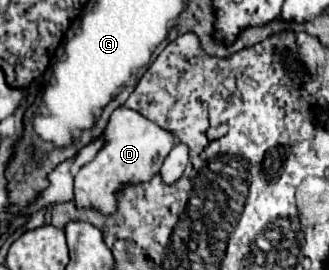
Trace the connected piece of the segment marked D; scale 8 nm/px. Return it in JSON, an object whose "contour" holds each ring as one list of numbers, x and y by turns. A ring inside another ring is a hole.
{"contour":[[116,108,110,116,106,136,104,136,104,146,96,154,96,158,88,164,84,164,78,174,74,176,74,200,78,206,94,206,102,214,112,214,116,210,116,200,114,192,120,188,124,182,140,182,140,180,150,180,156,172,160,172,160,166,172,146,178,142,178,138,154,124,152,120,146,120,142,114,130,110,130,108]]}

